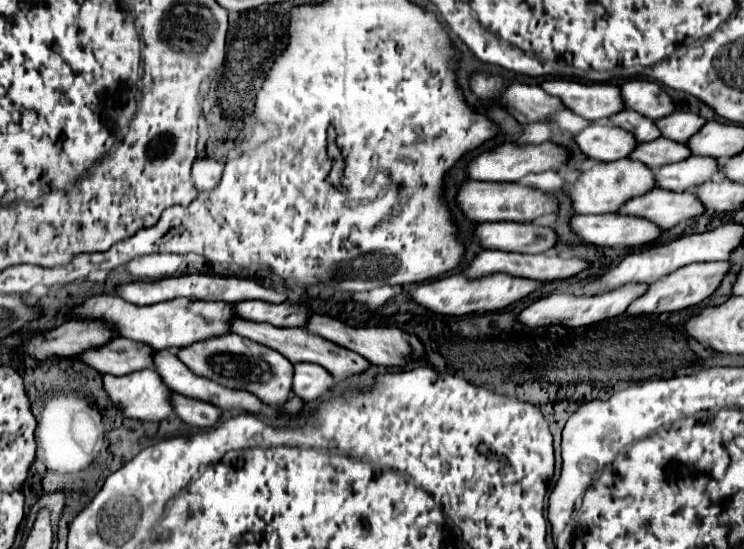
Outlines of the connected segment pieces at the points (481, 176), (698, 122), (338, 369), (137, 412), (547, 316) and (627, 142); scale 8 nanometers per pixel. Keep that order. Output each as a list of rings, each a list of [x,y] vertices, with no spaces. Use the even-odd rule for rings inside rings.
[[[544,141],[540,145],[528,145],[528,147],[500,145],[496,149],[474,155],[470,163],[466,165],[466,177],[474,181],[520,181],[530,171],[536,171],[536,173],[542,173],[548,169],[556,171],[564,163],[566,163],[566,151],[550,141]]]
[[[676,111],[670,113],[668,117],[662,117],[656,121],[656,127],[660,129],[662,137],[672,139],[676,143],[686,143],[706,121],[694,113],[684,113]]]
[[[236,317],[236,319],[232,319],[228,323],[228,329],[230,329],[230,333],[240,333],[240,337],[246,337],[246,339],[250,339],[254,343],[260,343],[260,345],[266,345],[270,349],[276,349],[280,355],[288,357],[288,361],[292,361],[292,363],[302,363],[304,361],[304,363],[322,365],[336,379],[344,379],[344,377],[362,373],[370,365],[358,353],[342,349],[340,345],[334,345],[332,341],[324,341],[324,337],[316,337],[316,335],[308,333],[306,329],[302,329],[302,327],[280,329],[280,327],[274,327],[274,325],[268,325],[268,323],[254,323],[254,321],[246,321],[246,319],[238,319]]]
[[[142,369],[134,371],[122,377],[116,375],[102,375],[102,389],[110,397],[112,405],[124,413],[126,419],[136,419],[136,421],[162,421],[172,413],[172,407],[168,403],[168,395],[172,393],[160,377],[152,369]]]
[[[624,285],[620,289],[608,291],[604,295],[596,295],[596,297],[584,297],[584,295],[568,295],[568,293],[550,293],[544,295],[540,299],[536,299],[534,303],[526,305],[518,315],[516,315],[516,323],[528,327],[528,329],[538,329],[538,327],[546,327],[546,325],[558,325],[558,323],[566,323],[568,327],[584,327],[584,325],[592,325],[610,317],[616,317],[620,313],[624,313],[624,309],[628,307],[628,301],[632,301],[632,297],[638,297],[640,293],[644,293],[646,285]]]
[[[592,123],[590,127],[582,129],[574,135],[578,149],[596,161],[618,161],[624,159],[636,145],[632,133],[624,129],[616,129],[602,123]]]

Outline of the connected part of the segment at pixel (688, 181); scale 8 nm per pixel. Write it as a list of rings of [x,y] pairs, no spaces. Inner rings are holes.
[[[688,157],[678,163],[660,167],[654,173],[656,187],[668,191],[686,191],[692,189],[716,175],[718,161],[712,157]]]

